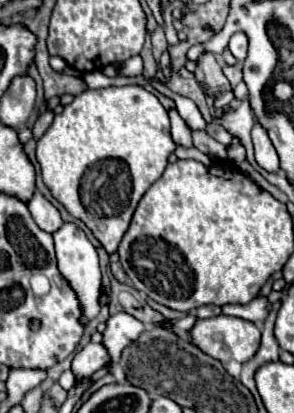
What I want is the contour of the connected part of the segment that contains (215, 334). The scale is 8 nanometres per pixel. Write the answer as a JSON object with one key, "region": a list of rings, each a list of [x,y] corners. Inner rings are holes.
{"region":[[[227,315],[199,319],[189,333],[203,353],[223,363],[229,359],[249,361],[257,353],[261,339],[259,329],[251,321]]]}

